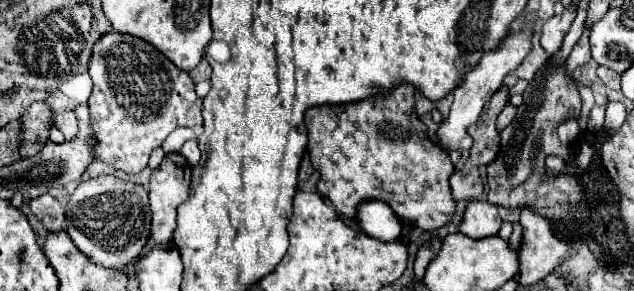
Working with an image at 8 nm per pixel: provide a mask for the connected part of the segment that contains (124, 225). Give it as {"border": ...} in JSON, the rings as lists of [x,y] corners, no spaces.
{"border":[[[115,176],[81,182],[67,202],[67,234],[73,244],[99,266],[127,272],[149,238],[151,212],[147,190]]]}

